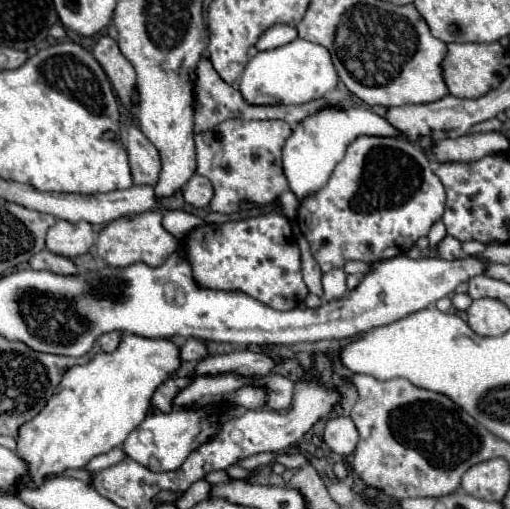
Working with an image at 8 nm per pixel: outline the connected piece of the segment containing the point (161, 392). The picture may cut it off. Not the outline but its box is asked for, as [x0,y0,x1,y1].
[152,378,190,412]

